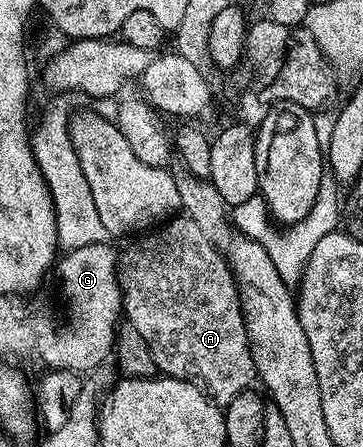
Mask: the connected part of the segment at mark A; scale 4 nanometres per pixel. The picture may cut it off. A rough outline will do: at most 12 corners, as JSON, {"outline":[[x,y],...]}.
{"outline":[[183,214],[117,256],[162,375],[226,406],[257,375],[224,255]]}

